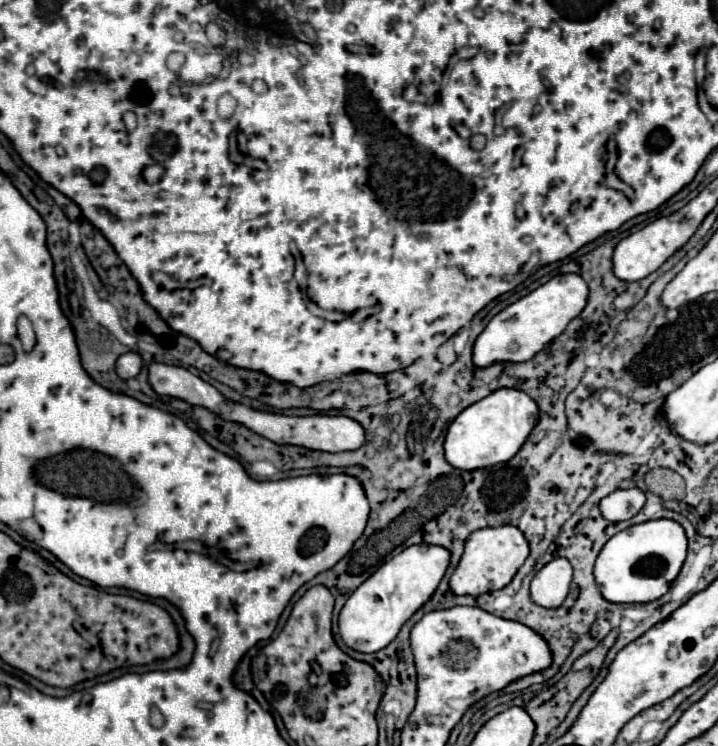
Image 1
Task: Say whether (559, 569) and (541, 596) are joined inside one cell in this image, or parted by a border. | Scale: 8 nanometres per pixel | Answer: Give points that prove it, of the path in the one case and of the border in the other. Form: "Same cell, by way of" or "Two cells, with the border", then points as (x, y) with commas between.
Same cell, by way of (546, 582)

